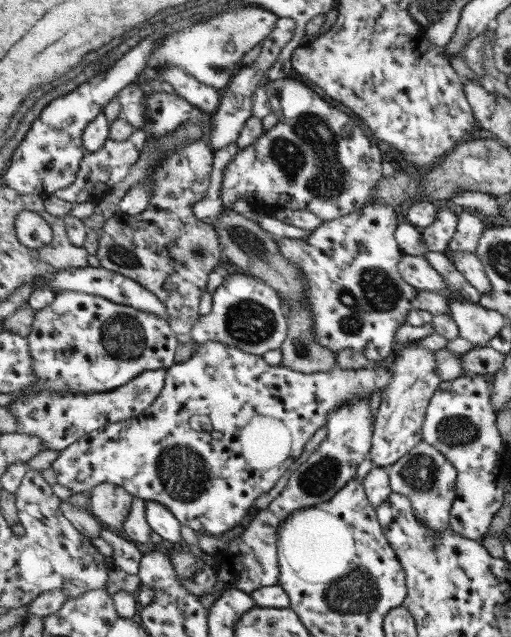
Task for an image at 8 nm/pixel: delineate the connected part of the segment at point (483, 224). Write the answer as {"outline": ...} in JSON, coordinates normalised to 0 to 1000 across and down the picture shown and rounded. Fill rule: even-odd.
{"outline":[[[912,327],[898,330],[894,363],[881,386],[867,396],[881,410],[888,410],[886,396],[928,397],[937,389],[941,367],[961,353],[961,339]]]}

